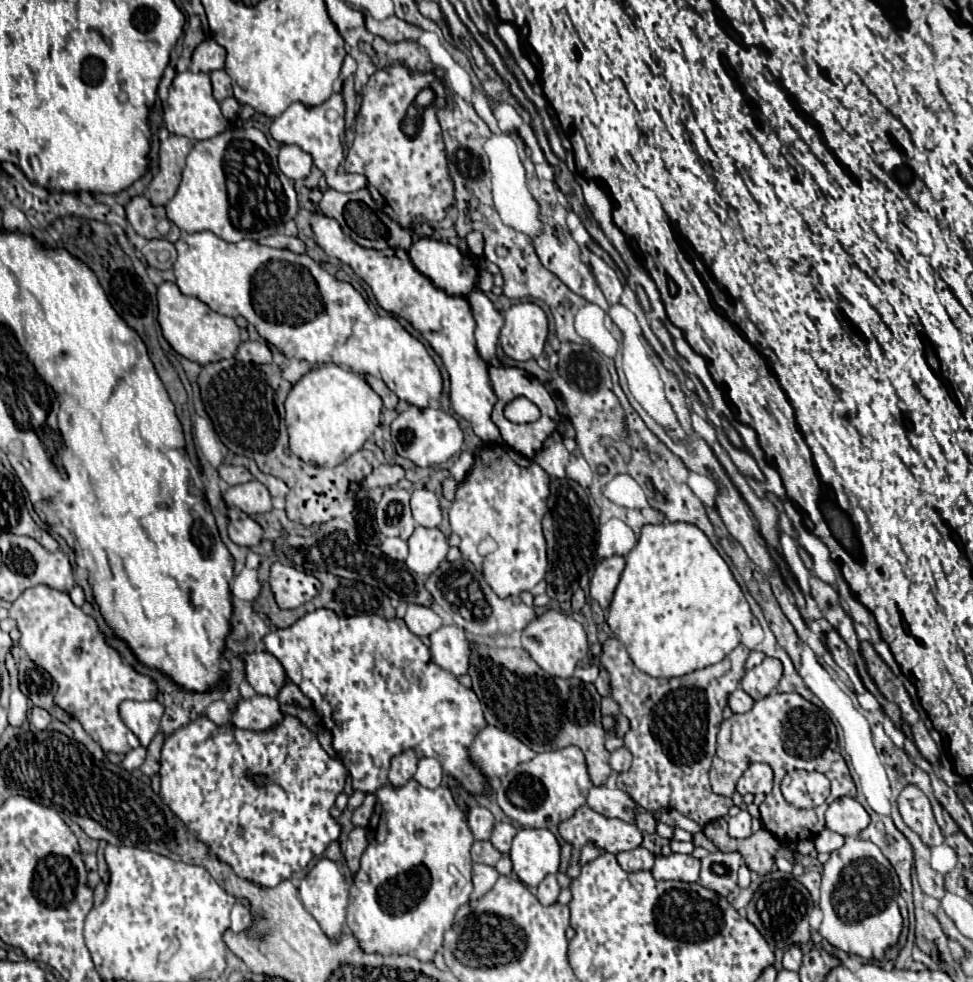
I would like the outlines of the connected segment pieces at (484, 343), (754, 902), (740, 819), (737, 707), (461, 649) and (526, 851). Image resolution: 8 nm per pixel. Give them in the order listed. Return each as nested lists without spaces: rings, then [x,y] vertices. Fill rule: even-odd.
[[[474,290],[466,296],[474,320],[476,320],[476,342],[478,342],[478,352],[482,360],[490,362],[490,358],[496,354],[496,344],[498,344],[498,334],[504,324],[502,314],[494,308],[494,304],[488,300],[488,296],[480,290]]]
[[[780,878],[780,880],[766,880],[754,892],[748,910],[748,920],[758,928],[770,948],[788,950],[796,944],[806,944],[810,940],[808,928],[808,914],[814,908],[808,890],[796,878]]]
[[[742,810],[740,814],[732,816],[728,820],[728,826],[730,826],[728,832],[730,832],[730,836],[734,836],[734,838],[746,838],[746,836],[750,836],[752,834],[750,822],[752,822],[752,816],[748,814],[748,810]]]
[[[742,688],[734,690],[734,692],[730,694],[730,698],[728,698],[728,706],[730,706],[732,712],[736,712],[736,714],[748,712],[748,710],[752,708],[752,704],[754,704],[754,700],[752,700]]]
[[[456,624],[440,626],[436,632],[430,634],[430,652],[434,656],[434,662],[452,672],[454,676],[462,676],[468,672],[470,666],[470,638],[464,628]]]
[[[520,828],[514,836],[510,858],[514,864],[514,872],[526,886],[538,886],[548,874],[556,874],[560,868],[560,844],[550,830],[534,830]]]

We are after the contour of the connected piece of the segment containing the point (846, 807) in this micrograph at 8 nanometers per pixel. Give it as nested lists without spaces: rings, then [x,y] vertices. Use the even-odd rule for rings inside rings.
[[[836,798],[826,810],[826,828],[842,836],[858,836],[870,824],[870,816],[856,798]]]

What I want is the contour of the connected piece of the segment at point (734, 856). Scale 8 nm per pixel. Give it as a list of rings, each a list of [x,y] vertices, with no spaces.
[[[714,852],[704,856],[702,860],[702,868],[700,868],[700,884],[722,894],[728,896],[732,888],[736,888],[736,872],[740,868],[740,864],[744,862],[742,856],[738,852]]]

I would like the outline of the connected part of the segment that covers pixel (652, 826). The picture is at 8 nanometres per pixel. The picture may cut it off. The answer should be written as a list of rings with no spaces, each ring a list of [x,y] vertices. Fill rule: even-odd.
[[[640,812],[640,814],[638,814],[636,826],[638,826],[642,832],[648,832],[648,834],[654,834],[654,832],[656,832],[656,820],[654,820],[648,812]]]

